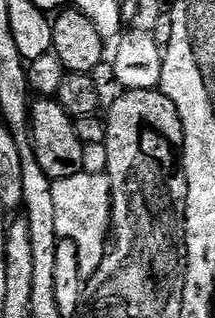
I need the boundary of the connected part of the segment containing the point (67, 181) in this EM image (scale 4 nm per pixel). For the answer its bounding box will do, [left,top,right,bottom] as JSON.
[53,170,112,280]

